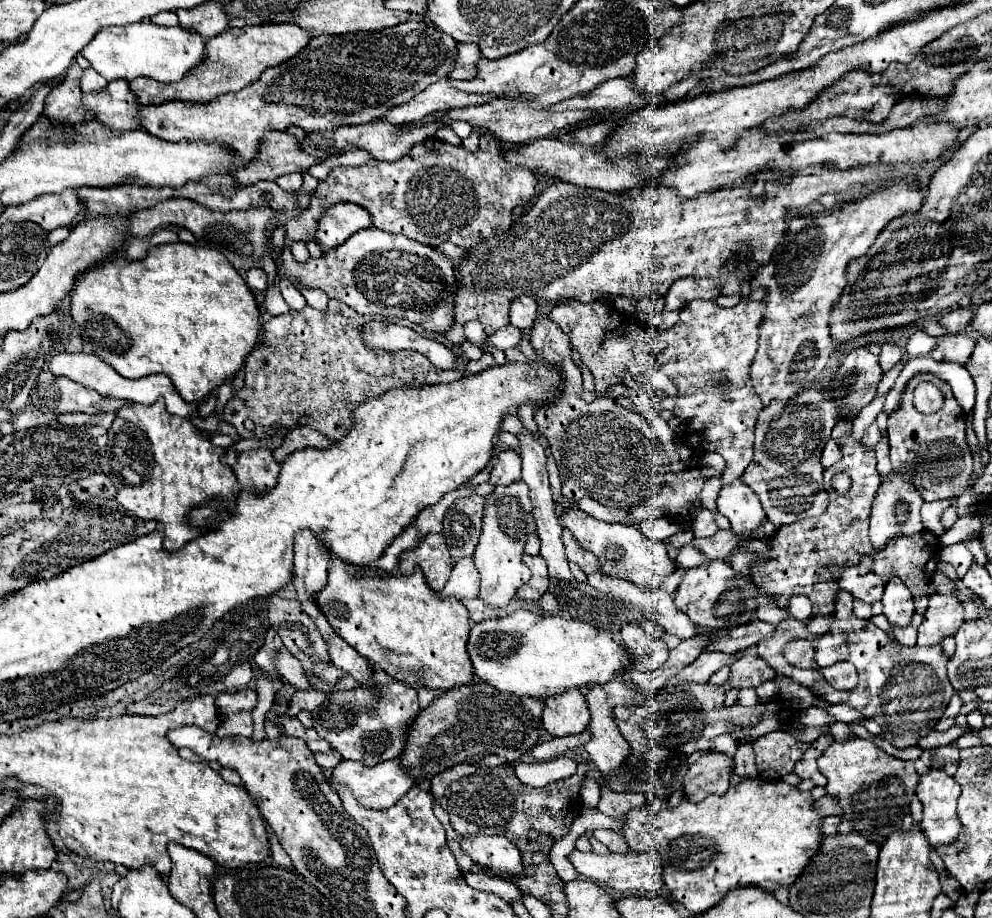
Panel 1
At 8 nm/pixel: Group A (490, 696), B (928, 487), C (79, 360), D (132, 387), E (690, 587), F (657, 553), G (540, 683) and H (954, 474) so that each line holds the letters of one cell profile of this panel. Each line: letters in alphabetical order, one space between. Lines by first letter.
A
B H
C D
E
F
G

